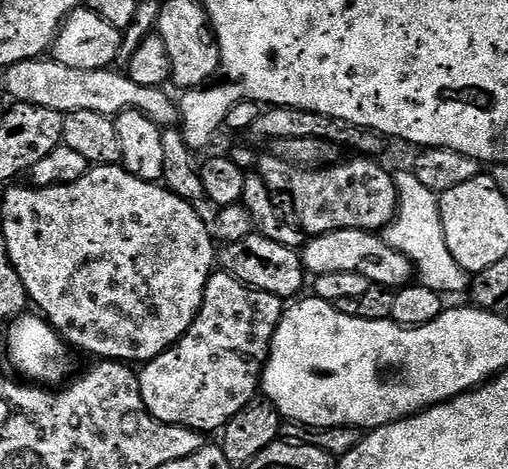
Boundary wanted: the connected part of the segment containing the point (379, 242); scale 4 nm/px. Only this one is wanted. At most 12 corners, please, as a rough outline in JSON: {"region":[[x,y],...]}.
{"region":[[355,228],[307,239],[307,273],[351,272],[400,289],[414,262]]}

